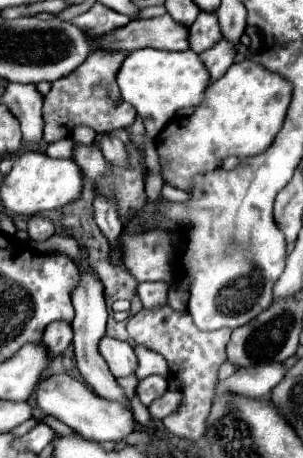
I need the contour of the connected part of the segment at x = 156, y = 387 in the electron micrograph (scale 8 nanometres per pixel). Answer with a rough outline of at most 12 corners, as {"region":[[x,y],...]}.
{"region":[[148,376],[136,388],[144,406],[168,390],[168,380]]}

